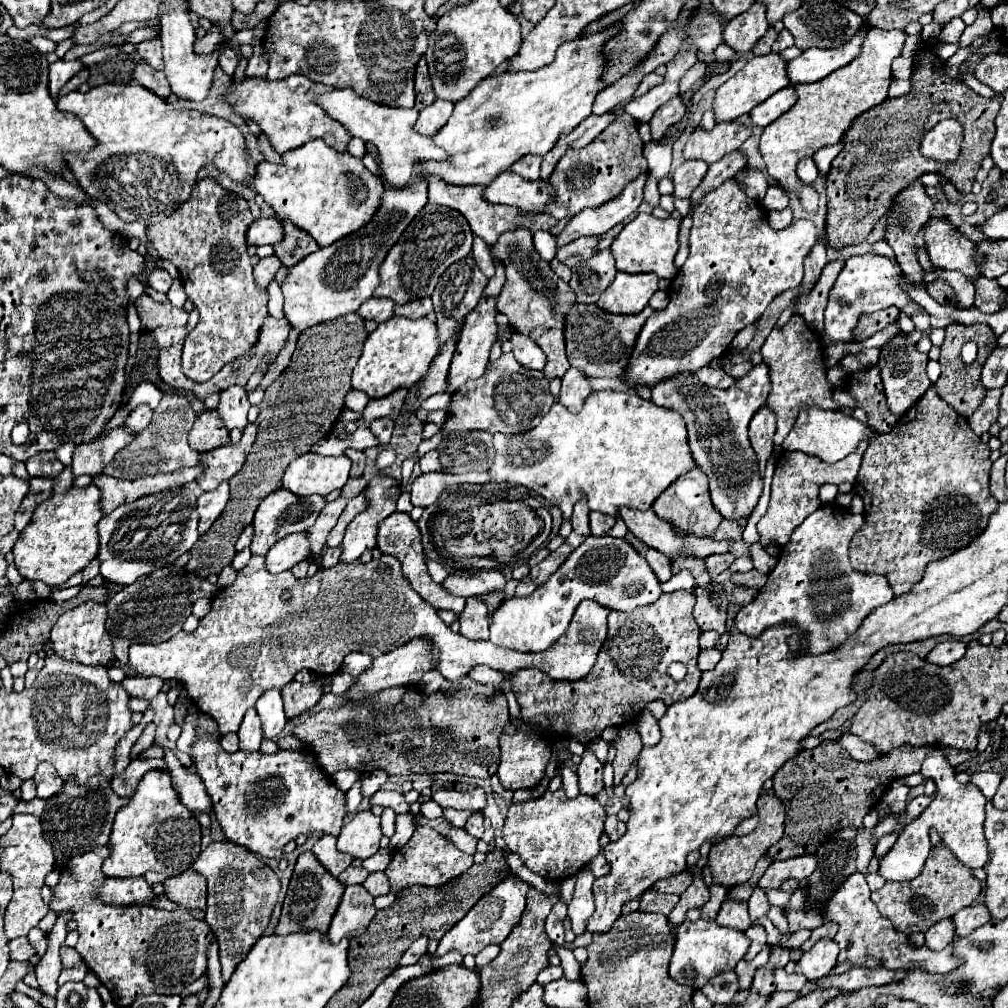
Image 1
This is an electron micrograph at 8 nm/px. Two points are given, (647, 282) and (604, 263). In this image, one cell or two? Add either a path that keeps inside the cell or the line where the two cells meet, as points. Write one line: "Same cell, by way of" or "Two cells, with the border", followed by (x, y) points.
Two cells, with the border (596, 304), (600, 295), (612, 283), (616, 273), (619, 272)

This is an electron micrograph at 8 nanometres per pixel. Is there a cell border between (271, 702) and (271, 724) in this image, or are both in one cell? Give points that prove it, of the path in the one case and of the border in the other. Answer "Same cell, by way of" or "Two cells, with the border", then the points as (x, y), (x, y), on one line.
Same cell, by way of (271, 713)

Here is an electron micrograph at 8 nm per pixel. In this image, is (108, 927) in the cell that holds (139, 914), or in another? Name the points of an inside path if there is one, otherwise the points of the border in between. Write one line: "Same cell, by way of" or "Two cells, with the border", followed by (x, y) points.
Same cell, by way of (123, 920)

